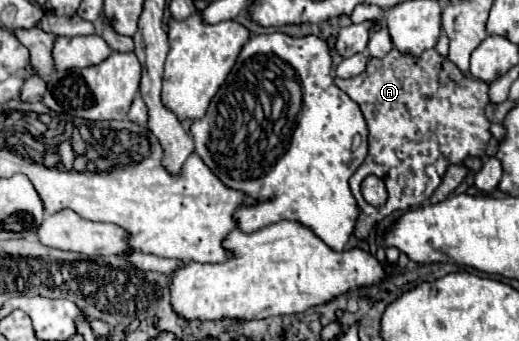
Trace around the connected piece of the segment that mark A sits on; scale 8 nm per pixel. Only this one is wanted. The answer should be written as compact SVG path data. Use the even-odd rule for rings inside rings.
M391 49L383 59L371 59L361 75L353 79L335 77L335 85L361 107L369 127L369 153L349 181L351 193L361 207L353 231L357 241L367 241L373 227L393 211L405 211L429 201L447 167L461 165L469 157L483 157L493 137L485 115L489 85L463 75L435 49L417 59ZM373 163L379 167L373 167ZM369 175L379 177L387 187L389 199L383 207L369 205L361 195L361 183Z

